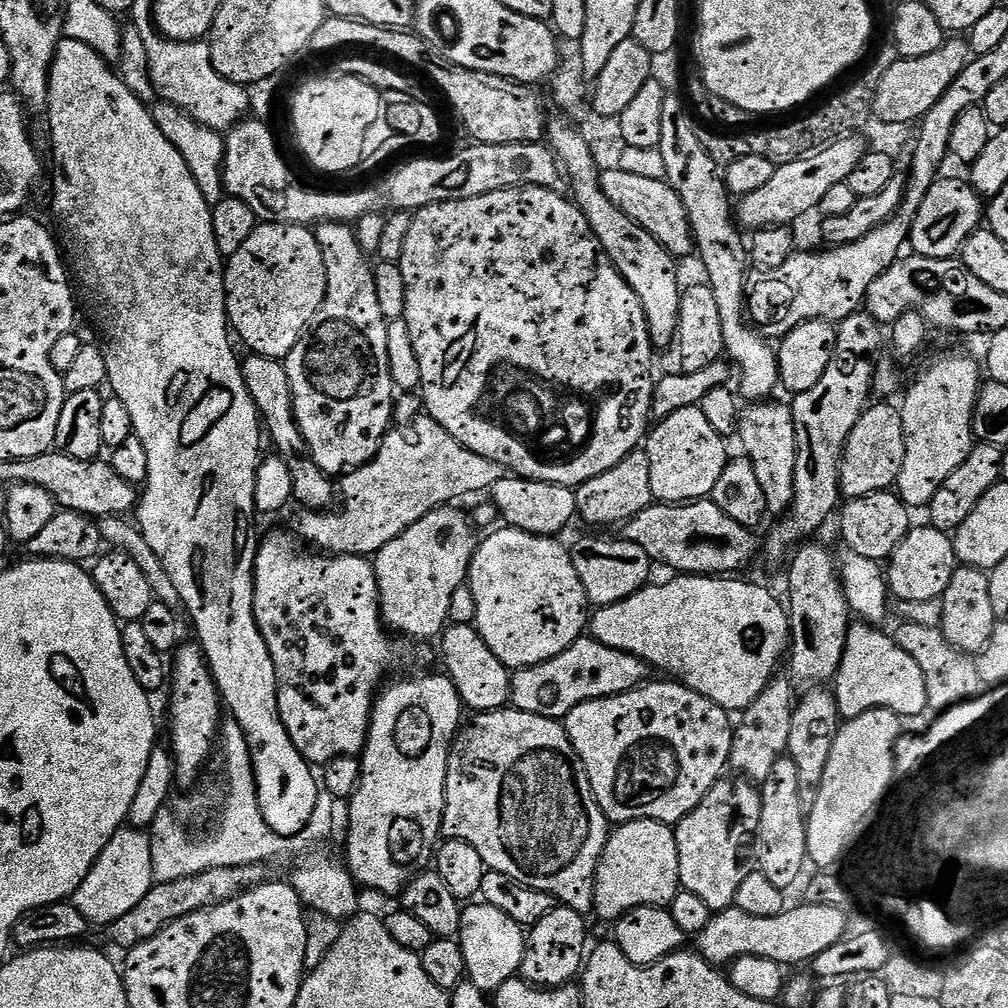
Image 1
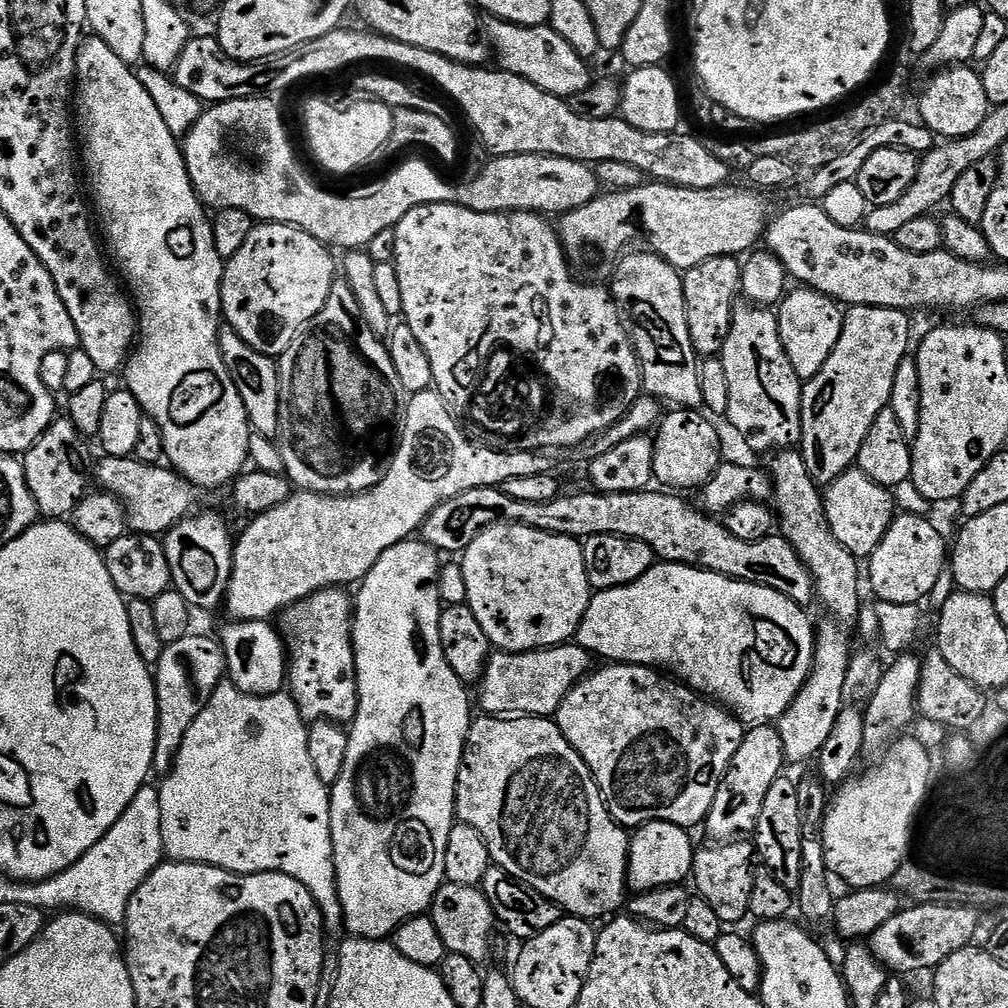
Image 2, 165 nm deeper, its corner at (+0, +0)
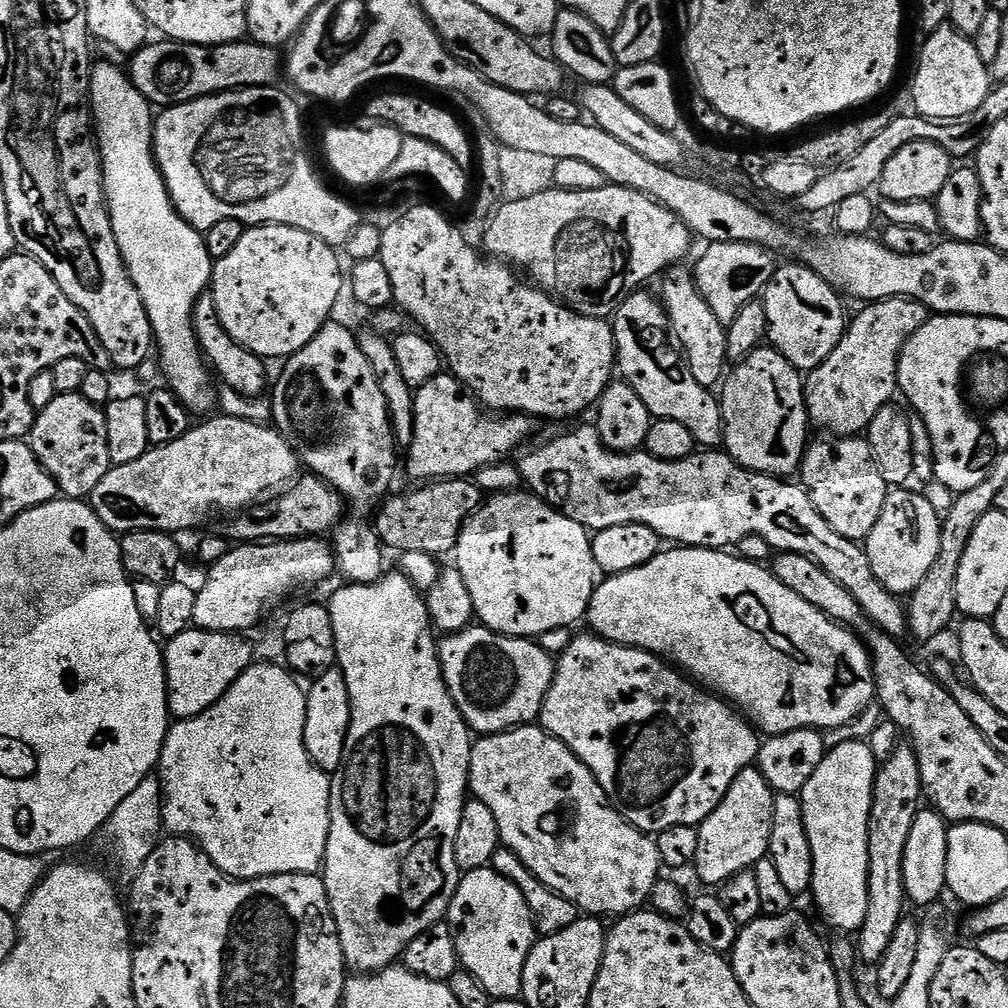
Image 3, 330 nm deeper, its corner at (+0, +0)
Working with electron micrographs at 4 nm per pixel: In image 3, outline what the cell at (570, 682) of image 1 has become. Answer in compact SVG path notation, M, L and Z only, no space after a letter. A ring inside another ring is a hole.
M469 626L462 632L445 635L439 641L440 669L444 671L448 693L454 698L462 718L473 733L508 732L512 728L528 726L539 721L544 699L556 673L556 666L553 657L548 657L547 650L539 648L536 644L539 643L535 639L502 636L499 632L492 632L483 626Z

